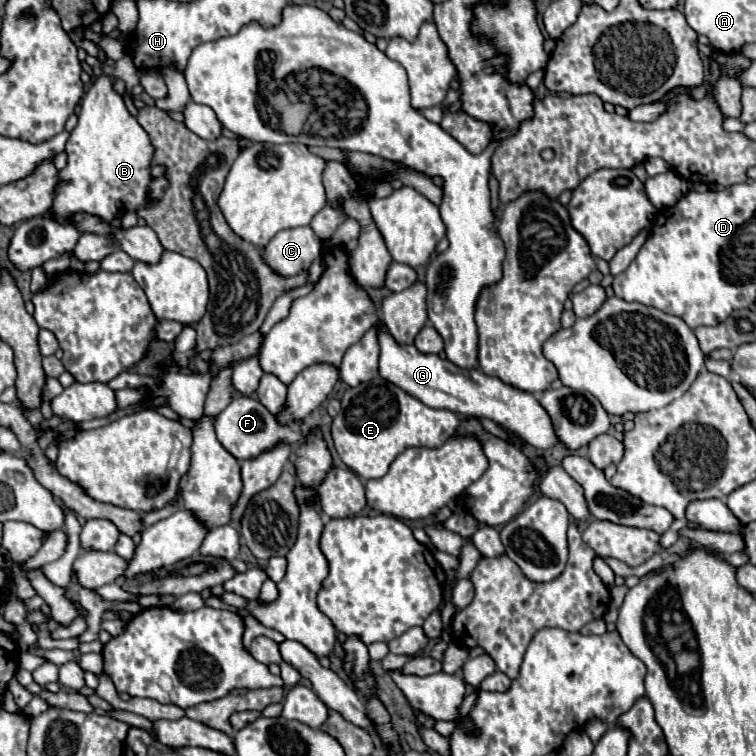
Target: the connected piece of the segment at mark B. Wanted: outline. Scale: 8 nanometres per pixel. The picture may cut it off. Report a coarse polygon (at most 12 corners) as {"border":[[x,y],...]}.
{"border":[[109,76],[83,96],[49,208],[155,204],[155,148]]}

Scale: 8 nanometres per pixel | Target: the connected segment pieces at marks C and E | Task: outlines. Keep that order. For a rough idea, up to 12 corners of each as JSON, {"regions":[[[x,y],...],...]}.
{"regions":[[[309,226],[281,230],[263,262],[291,278],[321,256]],[[375,378],[347,388],[331,436],[363,480],[439,448],[459,414]]]}

